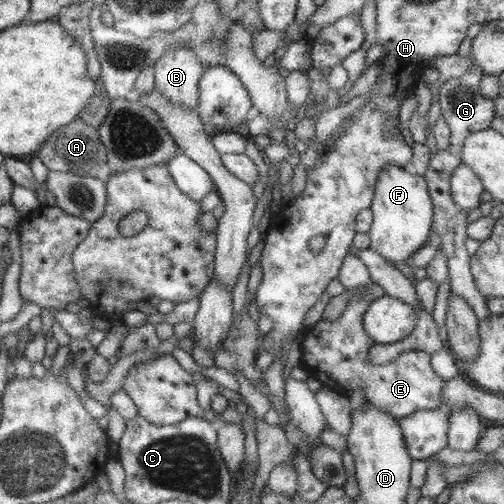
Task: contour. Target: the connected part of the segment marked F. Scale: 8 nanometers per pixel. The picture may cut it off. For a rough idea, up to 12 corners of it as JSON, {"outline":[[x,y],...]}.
{"outline":[[381,166],[370,248],[406,262],[433,224],[425,179]]}

